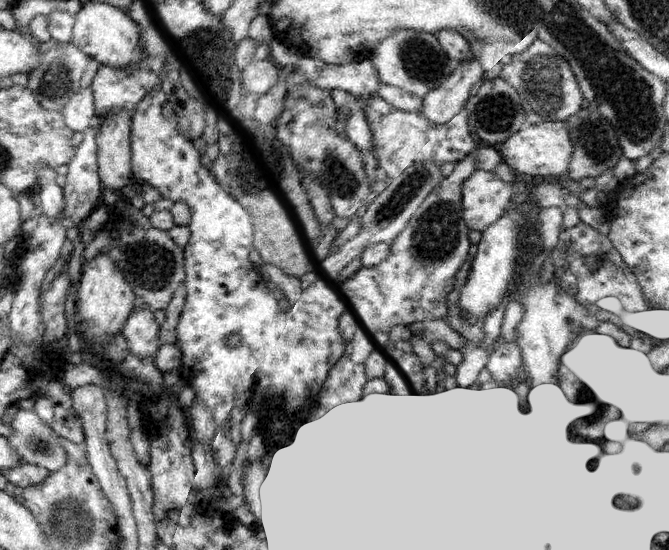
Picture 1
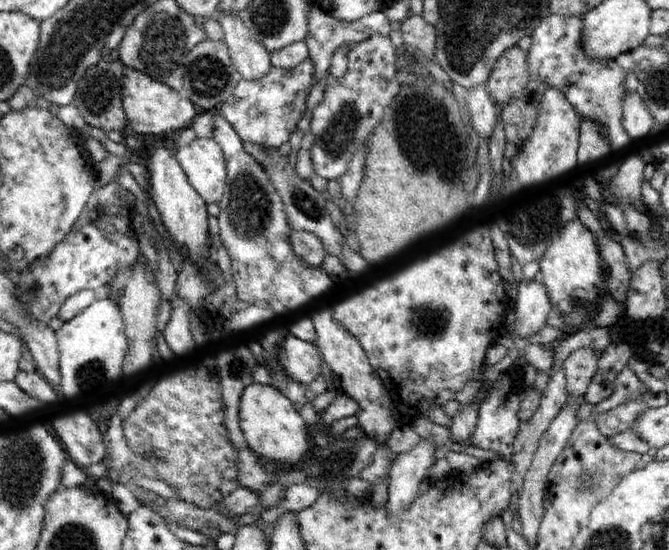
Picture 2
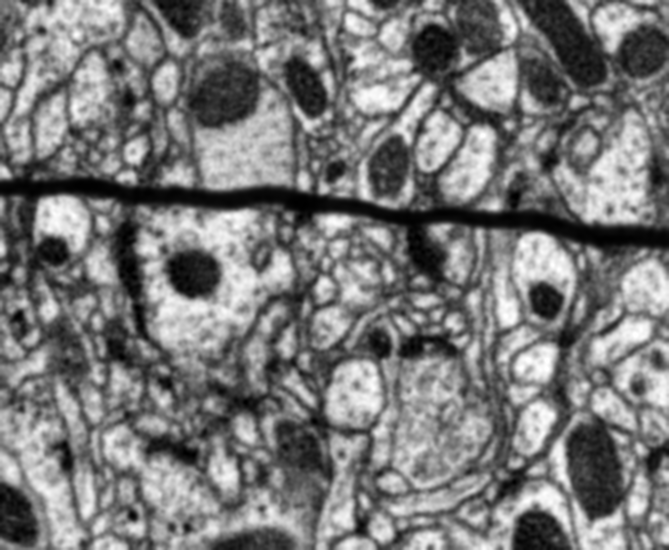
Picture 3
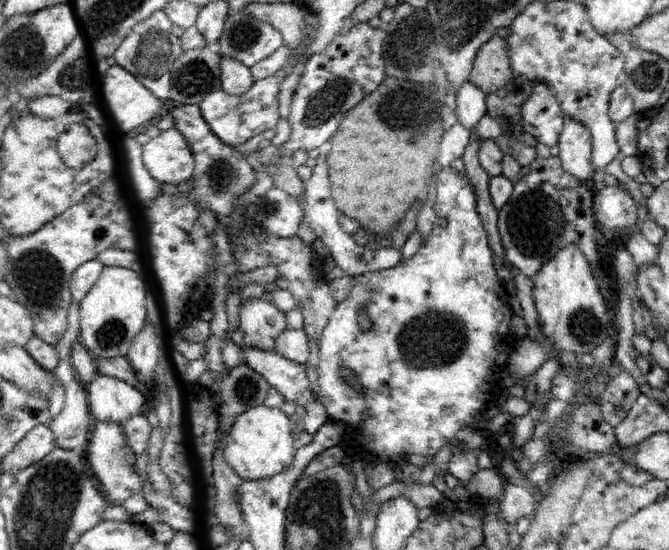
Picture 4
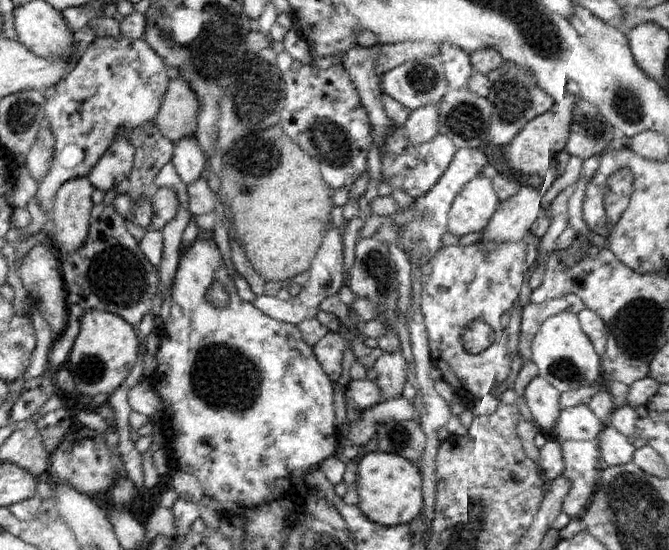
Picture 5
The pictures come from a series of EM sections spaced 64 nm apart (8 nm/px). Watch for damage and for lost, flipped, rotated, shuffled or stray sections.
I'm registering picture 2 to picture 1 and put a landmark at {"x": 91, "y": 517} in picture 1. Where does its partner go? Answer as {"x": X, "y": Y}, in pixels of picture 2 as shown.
{"x": 568, "y": 476}

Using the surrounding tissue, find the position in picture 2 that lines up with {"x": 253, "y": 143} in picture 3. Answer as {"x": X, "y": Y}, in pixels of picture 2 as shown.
{"x": 403, "y": 194}

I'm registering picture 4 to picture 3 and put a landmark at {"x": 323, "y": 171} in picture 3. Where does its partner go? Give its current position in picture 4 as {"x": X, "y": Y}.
{"x": 298, "y": 178}

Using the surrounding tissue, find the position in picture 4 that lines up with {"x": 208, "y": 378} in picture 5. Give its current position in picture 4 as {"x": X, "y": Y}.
{"x": 452, "y": 341}

